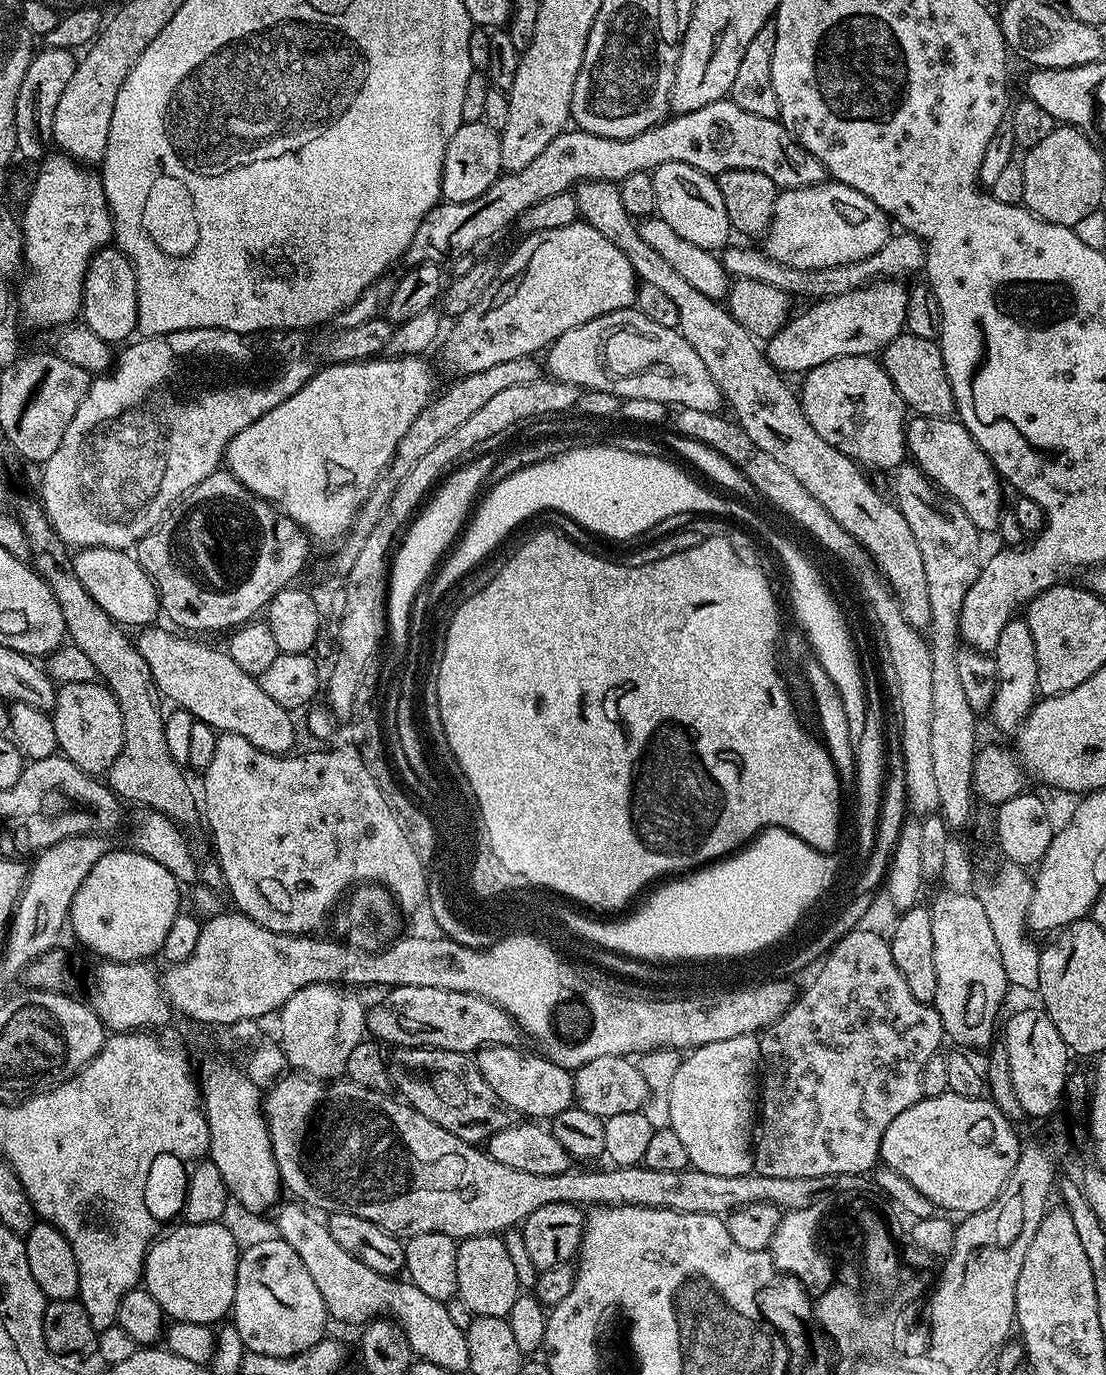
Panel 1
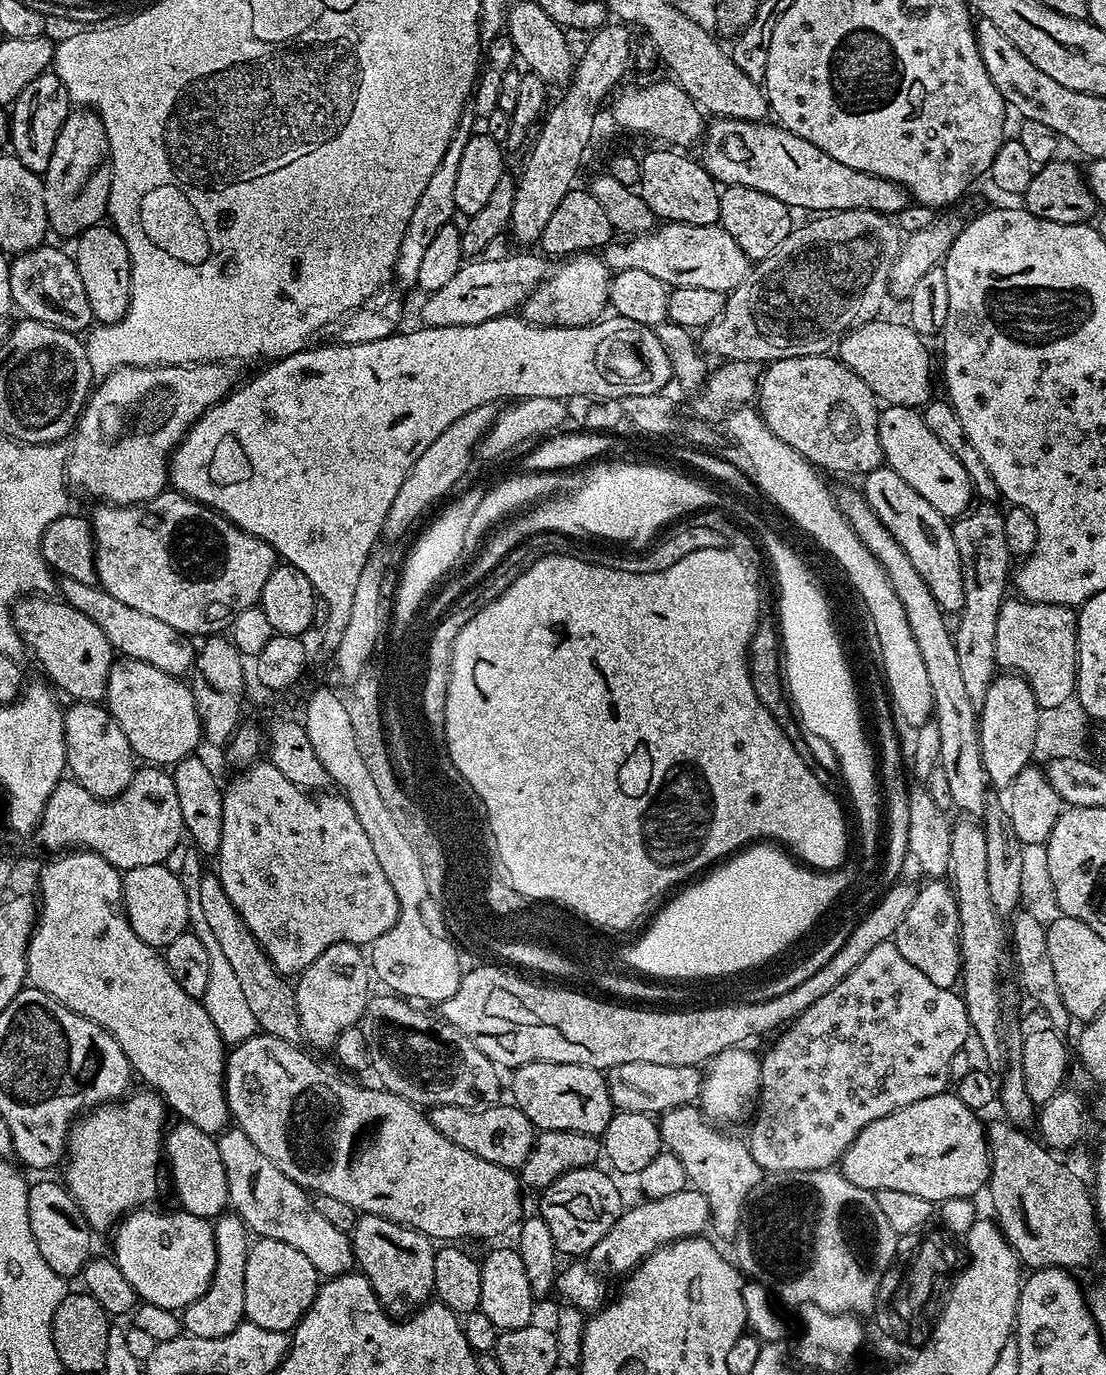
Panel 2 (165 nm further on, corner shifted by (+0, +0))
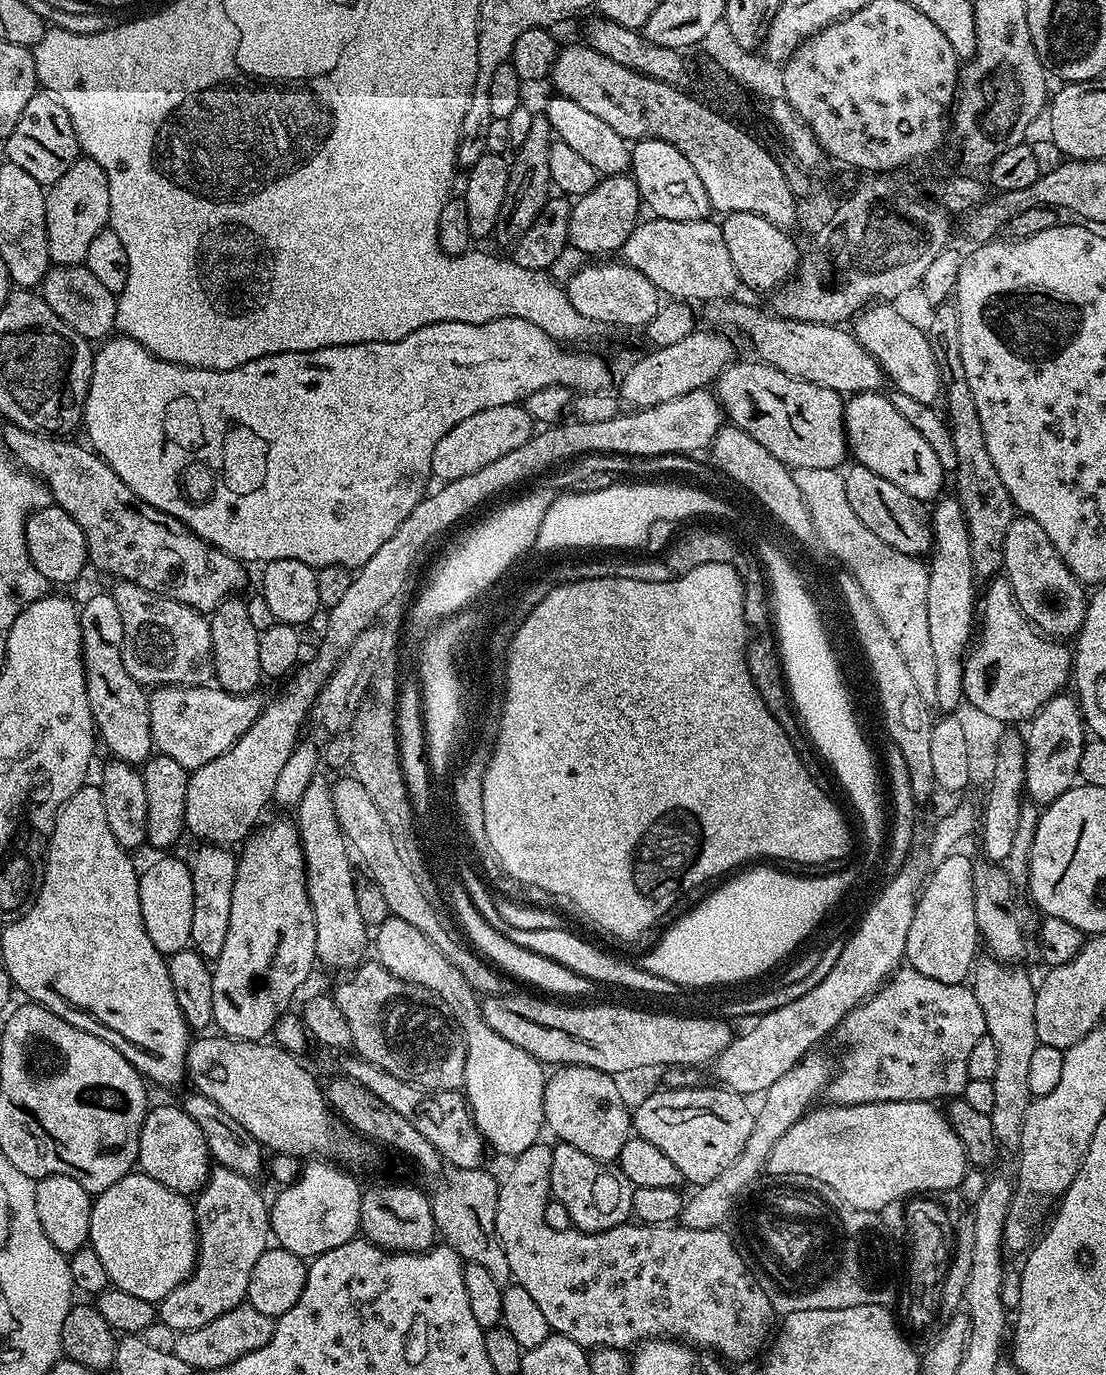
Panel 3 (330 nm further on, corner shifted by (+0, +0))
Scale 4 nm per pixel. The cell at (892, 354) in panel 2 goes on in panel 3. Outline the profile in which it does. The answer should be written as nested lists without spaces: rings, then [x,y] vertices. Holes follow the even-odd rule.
[[[731,304],[721,310],[721,322],[737,328],[752,343],[753,350],[760,355],[757,357],[763,363],[782,370],[782,374],[826,386],[841,394],[874,392],[881,387],[880,383],[885,383],[886,377],[880,363],[856,341],[849,329],[847,332],[847,327],[788,320],[785,316],[767,311],[759,312],[748,304]]]

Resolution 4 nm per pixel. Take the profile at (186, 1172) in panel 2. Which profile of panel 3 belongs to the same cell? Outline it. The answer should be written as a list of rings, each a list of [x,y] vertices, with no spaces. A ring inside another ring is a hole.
[[[160,1104],[149,1107],[140,1127],[140,1141],[136,1155],[139,1171],[145,1172],[154,1182],[162,1182],[170,1190],[189,1198],[204,1187],[210,1171],[208,1143],[198,1130],[198,1122],[184,1112],[183,1107]]]

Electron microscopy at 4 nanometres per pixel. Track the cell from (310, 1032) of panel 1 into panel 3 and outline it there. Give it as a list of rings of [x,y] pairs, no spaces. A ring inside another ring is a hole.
[[[316,774],[312,784],[306,786],[306,792],[294,808],[294,823],[304,851],[308,901],[312,904],[312,913],[316,919],[317,961],[328,968],[352,970],[365,959],[364,951],[367,948],[369,951],[370,932],[368,936],[360,904],[356,901],[356,880],[352,877],[353,857],[350,855],[350,845],[336,821],[331,787],[327,783],[324,785],[321,776]]]

